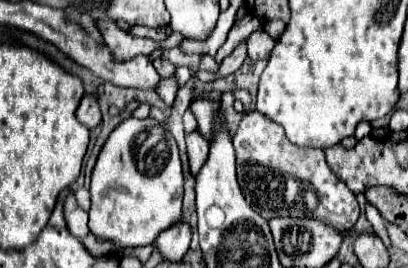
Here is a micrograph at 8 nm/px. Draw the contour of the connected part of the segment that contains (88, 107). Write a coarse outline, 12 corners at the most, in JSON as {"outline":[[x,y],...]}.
{"outline":[[83,95],[77,119],[87,129],[101,123],[101,109],[93,95]]}

